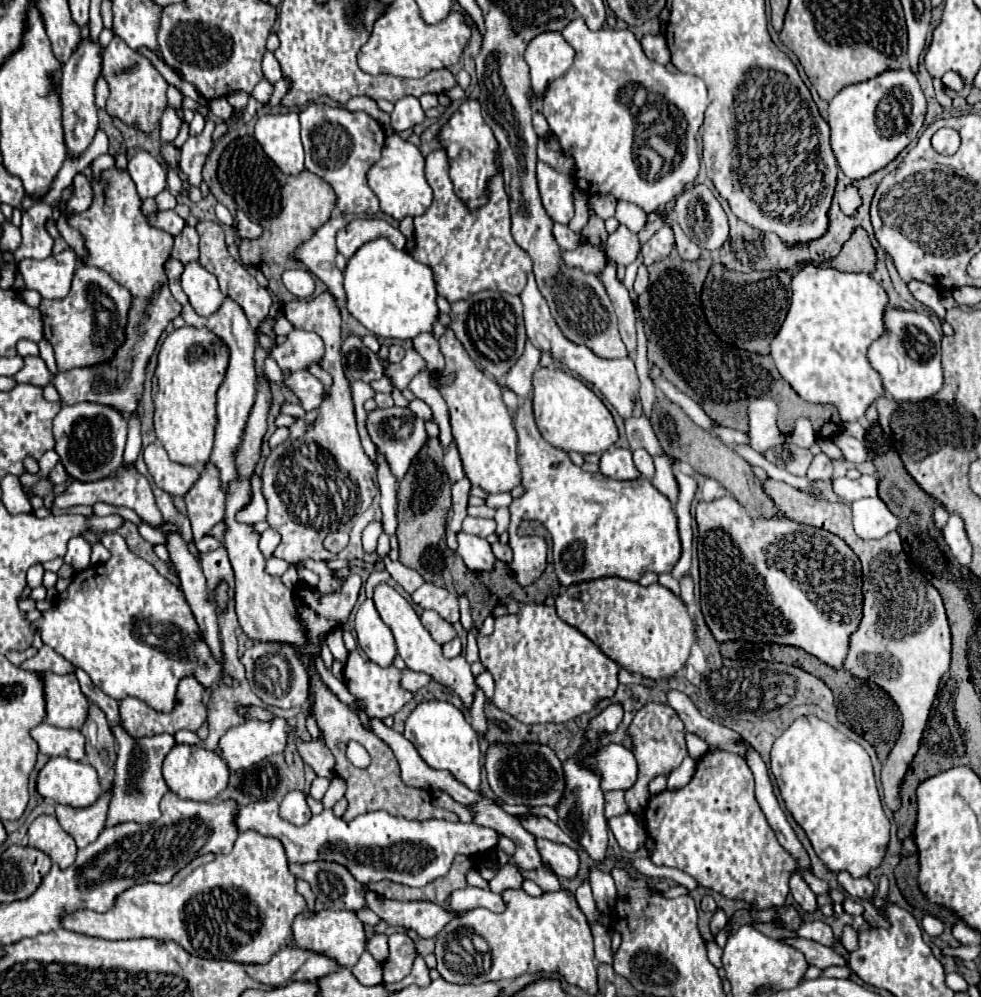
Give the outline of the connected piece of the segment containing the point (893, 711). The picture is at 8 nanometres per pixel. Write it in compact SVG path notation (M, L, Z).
M771 645L769 647L769 661L781 661L781 663L787 663L787 665L795 665L795 667L819 677L831 689L831 693L835 697L835 705L837 705L837 711L839 711L839 721L843 725L847 725L851 731L855 731L857 735L861 735L865 741L869 741L875 747L881 763L887 759L887 755L891 753L891 749L893 749L893 745L899 737L901 713L883 689L879 689L875 683L855 679L847 671L837 671L837 669L821 663L813 655L805 653L803 649L797 649L797 647Z

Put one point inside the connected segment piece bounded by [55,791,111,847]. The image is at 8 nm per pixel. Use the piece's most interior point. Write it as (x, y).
(84, 825)

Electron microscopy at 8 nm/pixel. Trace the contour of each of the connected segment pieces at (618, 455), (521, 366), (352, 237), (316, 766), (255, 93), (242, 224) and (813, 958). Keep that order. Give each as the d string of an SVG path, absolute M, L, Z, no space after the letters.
M613 447L609 451L603 453L601 457L601 473L611 477L611 479L639 479L639 471L635 471L633 459L631 459L631 449L621 449L621 447Z
M527 341L523 355L521 355L519 361L511 367L511 371L507 373L507 379L505 379L505 383L507 383L507 387L509 387L511 391L515 391L517 395L525 397L525 395L533 389L531 377L533 377L535 369L539 367L539 357L541 357L541 351L535 349L535 347L531 345L531 341Z
M371 217L371 219L353 219L347 227L343 227L337 233L337 251L343 257L351 257L363 243L377 237L389 239L395 249L405 249L405 235L399 229L395 229L383 219Z
M319 735L319 739L315 739L307 745L297 739L297 749L299 749L303 761L315 771L317 777L331 779L335 775L335 757L331 755L327 745L323 743L321 735Z
M259 81L257 85L255 85L255 89L251 91L251 97L255 97L257 101L261 101L261 103L267 103L271 98L273 92L273 85L269 83L269 81Z
M237 209L237 217L235 219L237 219L237 231L239 231L239 239L241 241L243 239L253 241L253 239L259 239L263 235L263 227L259 223L251 221L241 209Z
M799 937L799 939L787 939L783 943L789 943L795 949L799 949L805 955L807 963L809 965L815 965L819 969L827 969L831 965L839 965L839 967L847 967L849 965L847 959L841 957L841 955L837 955L831 947L825 947L825 945L815 943L815 941L809 941L809 939L801 939Z

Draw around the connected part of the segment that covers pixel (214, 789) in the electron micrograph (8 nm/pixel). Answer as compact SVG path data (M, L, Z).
M175 745L163 761L163 777L169 789L181 799L211 801L227 787L229 769L215 751L209 751L201 745Z

